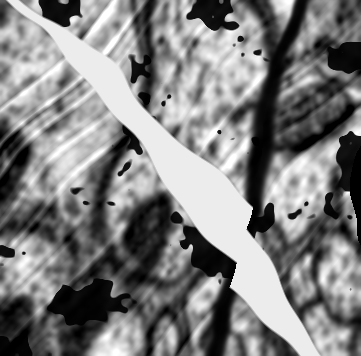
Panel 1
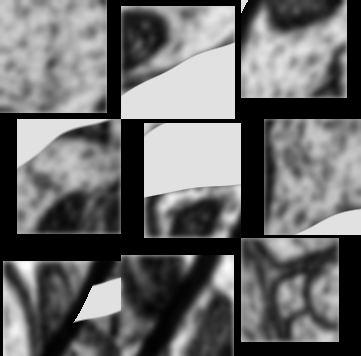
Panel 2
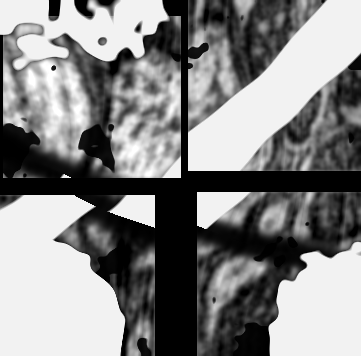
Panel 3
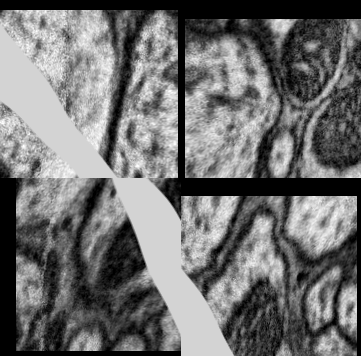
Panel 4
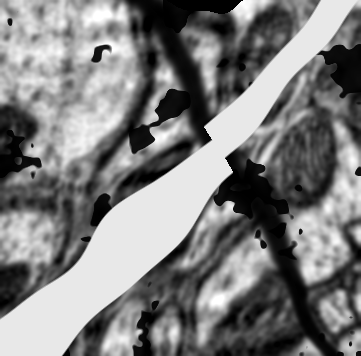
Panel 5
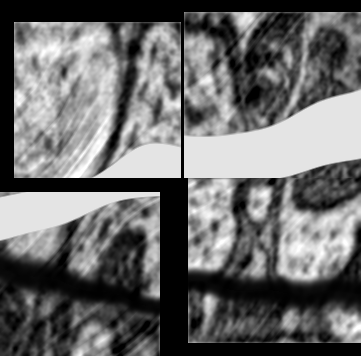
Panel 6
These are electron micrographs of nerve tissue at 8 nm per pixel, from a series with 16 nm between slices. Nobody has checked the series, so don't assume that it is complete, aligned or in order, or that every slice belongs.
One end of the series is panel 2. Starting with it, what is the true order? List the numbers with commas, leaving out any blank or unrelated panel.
2, 1, 5, 3, 4, 6

